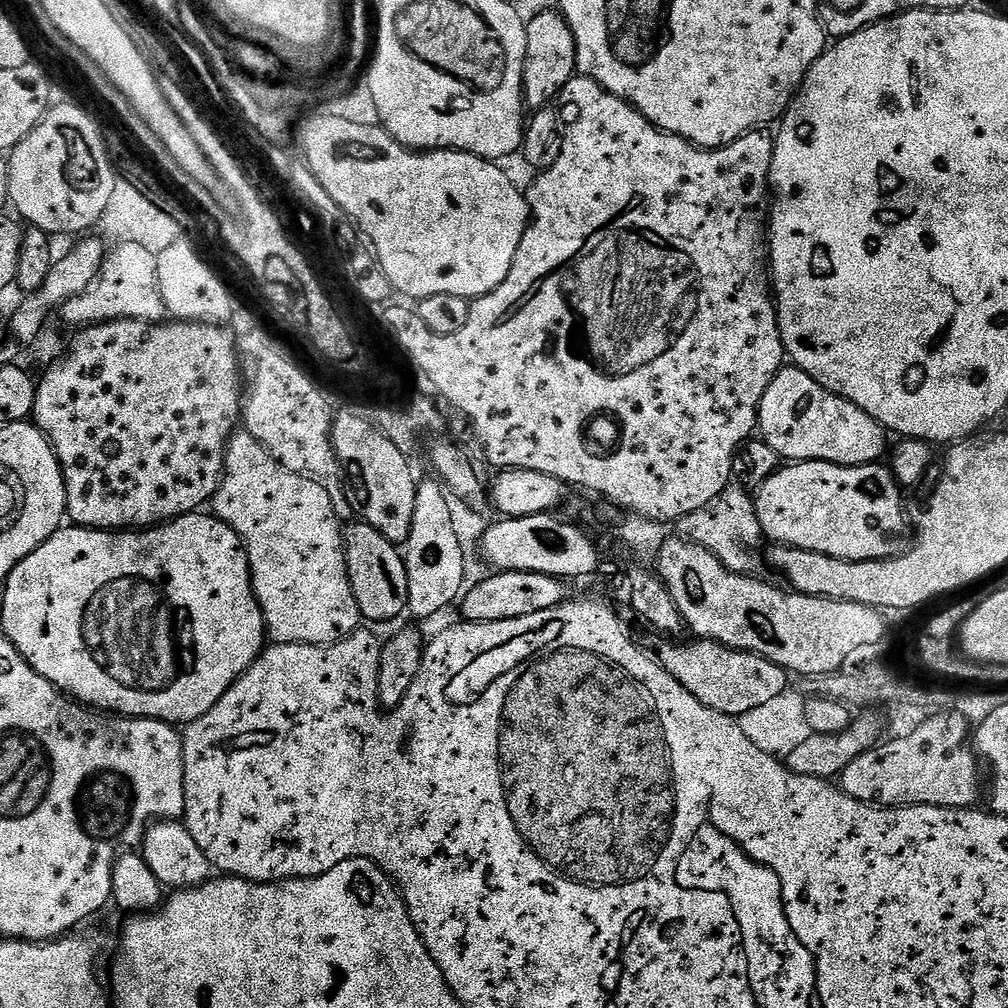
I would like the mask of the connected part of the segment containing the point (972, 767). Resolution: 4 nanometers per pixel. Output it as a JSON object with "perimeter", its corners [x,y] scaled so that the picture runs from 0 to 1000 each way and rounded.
{"perimeter":[[[940,704],[934,710],[929,708],[922,709],[921,714],[915,716],[911,720],[911,724],[907,725],[907,728],[900,729],[899,732],[878,733],[876,736],[869,738],[868,741],[862,743],[861,746],[854,748],[853,751],[848,752],[847,755],[843,756],[839,760],[836,767],[831,771],[831,781],[834,782],[839,789],[843,792],[847,792],[851,796],[856,798],[863,798],[866,800],[872,800],[874,802],[906,802],[907,800],[931,800],[932,802],[963,802],[969,796],[968,793],[972,790],[972,762],[974,766],[974,758],[970,753],[965,739],[963,737],[956,738],[956,733],[962,730],[962,717],[959,712],[952,710],[947,704]]]}

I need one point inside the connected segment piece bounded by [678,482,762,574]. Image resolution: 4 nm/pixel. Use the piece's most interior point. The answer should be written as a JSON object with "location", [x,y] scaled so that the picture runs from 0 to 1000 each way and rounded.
{"location":[722,522]}

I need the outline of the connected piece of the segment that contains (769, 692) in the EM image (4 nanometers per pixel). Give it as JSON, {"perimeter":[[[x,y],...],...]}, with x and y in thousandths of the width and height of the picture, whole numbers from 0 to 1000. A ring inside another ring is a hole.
{"perimeter":[[[693,633],[686,636],[688,639],[669,639],[673,637],[659,637],[653,646],[655,660],[678,681],[683,688],[696,700],[704,704],[712,704],[712,708],[720,708],[727,712],[733,712],[759,696],[772,692],[772,688],[783,686],[783,668],[771,659],[766,659],[760,653],[749,651],[747,647],[735,647],[733,643],[721,643],[719,639],[712,639],[708,635],[696,635]]]}

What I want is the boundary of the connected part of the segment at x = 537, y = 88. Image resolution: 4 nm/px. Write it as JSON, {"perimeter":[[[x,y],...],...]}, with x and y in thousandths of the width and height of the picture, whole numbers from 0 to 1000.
{"perimeter":[[[554,10],[536,12],[523,21],[522,62],[520,63],[520,101],[525,108],[545,106],[556,90],[572,74],[571,43],[562,18]]]}

